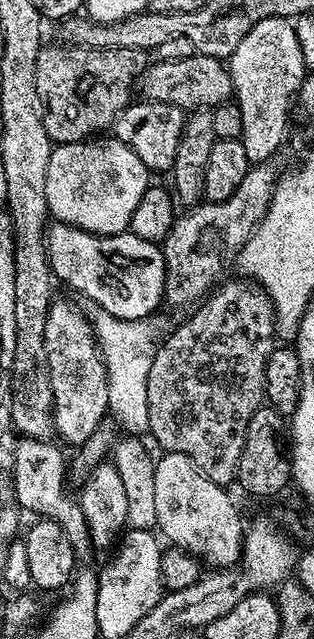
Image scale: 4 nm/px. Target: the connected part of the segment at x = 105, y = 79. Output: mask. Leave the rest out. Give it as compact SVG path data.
M63 43L45 44L40 52L36 55L36 90L38 91L38 99L40 100L40 111L42 113L42 127L46 127L46 135L56 145L74 145L77 143L87 142L89 139L95 138L104 128L106 130L112 127L125 108L133 100L134 86L140 78L140 74L150 64L150 57L145 50L142 49L86 49L83 47L69 47Z

